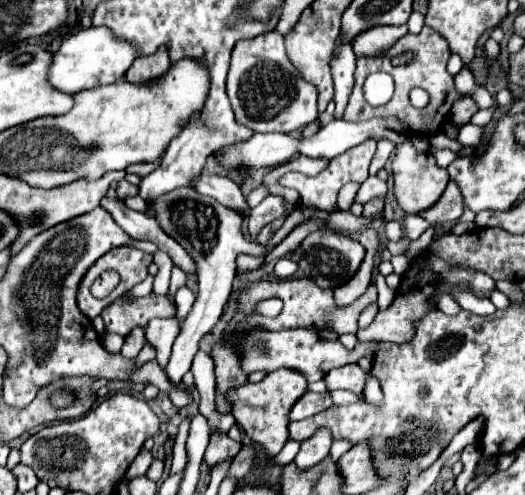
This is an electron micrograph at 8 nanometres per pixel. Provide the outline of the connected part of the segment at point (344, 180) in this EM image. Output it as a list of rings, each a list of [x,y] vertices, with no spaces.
[[[376,142],[358,144],[356,148],[346,150],[338,158],[332,158],[330,166],[322,174],[318,174],[318,176],[304,176],[304,174],[298,174],[298,172],[288,172],[288,174],[284,174],[280,178],[280,186],[298,190],[300,198],[302,198],[302,206],[316,206],[320,210],[336,210],[338,208],[336,206],[338,190],[344,184],[348,184],[348,182],[364,182],[368,178],[368,166],[370,166],[374,154],[376,154]]]

